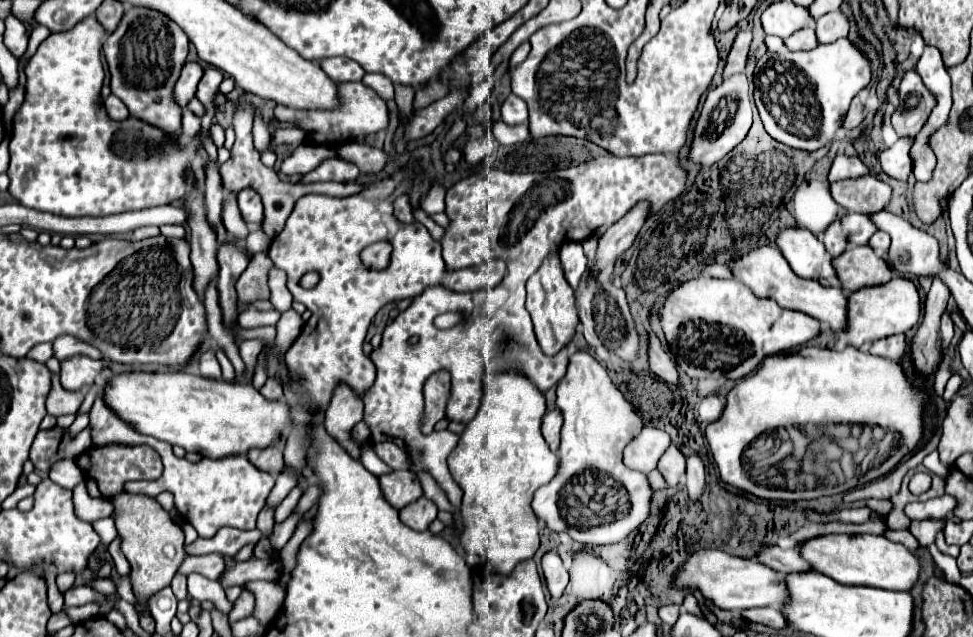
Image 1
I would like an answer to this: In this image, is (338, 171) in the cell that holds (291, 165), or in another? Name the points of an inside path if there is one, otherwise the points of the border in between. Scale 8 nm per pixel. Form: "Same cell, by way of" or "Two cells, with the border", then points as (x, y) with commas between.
Two cells, with the border (298, 178), (317, 168), (321, 161), (336, 155)

